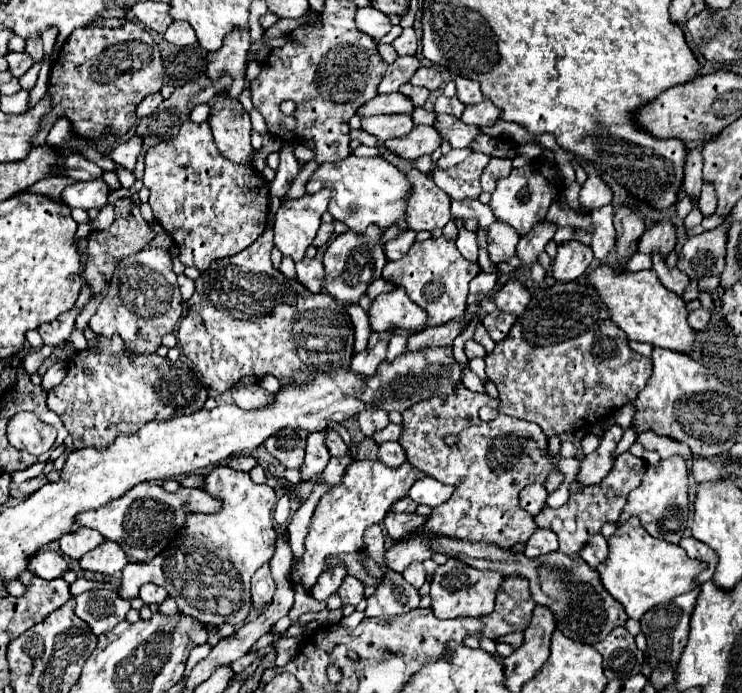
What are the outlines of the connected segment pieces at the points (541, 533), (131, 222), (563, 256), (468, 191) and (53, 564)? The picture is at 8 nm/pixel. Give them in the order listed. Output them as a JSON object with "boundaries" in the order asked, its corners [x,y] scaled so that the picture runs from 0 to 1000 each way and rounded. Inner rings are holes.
{"boundaries":[[[[725,762],[717,776],[709,782],[709,791],[706,791],[706,799],[712,805],[725,805],[730,799],[739,799],[739,797],[749,797],[752,794],[752,776],[749,771],[744,771],[744,765],[730,765]]],[[[159,289],[156,291],[156,315],[151,320],[151,326],[146,332],[137,332],[137,335],[124,335],[119,341],[119,375],[113,381],[113,395],[116,395],[116,404],[119,410],[124,413],[127,424],[132,424],[143,407],[148,407],[148,398],[154,392],[154,387],[159,384],[159,378],[167,372],[167,369],[175,369],[175,367],[183,367],[189,364],[191,358],[199,355],[199,349],[208,343],[208,332],[199,326],[199,320],[191,315],[189,309],[189,300],[181,297],[175,289]]],[[[763,349],[752,355],[752,367],[744,381],[744,398],[752,407],[771,407],[779,404],[790,387],[798,381],[798,358],[782,349]]],[[[639,219],[625,234],[609,240],[609,242],[585,242],[582,260],[585,266],[598,274],[609,289],[625,289],[625,286],[642,286],[647,283],[647,251],[655,242],[660,227],[647,219]]],[[[49,794],[49,799],[38,805],[38,823],[51,834],[70,837],[70,834],[81,834],[92,823],[92,814],[86,802],[70,794]]]]}

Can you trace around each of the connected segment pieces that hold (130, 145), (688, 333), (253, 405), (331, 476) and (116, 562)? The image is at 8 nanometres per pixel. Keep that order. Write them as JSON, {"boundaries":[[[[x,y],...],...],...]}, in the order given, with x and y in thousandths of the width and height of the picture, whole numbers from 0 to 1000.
{"boundaries":[[[[178,196],[173,205],[162,205],[151,219],[148,219],[148,228],[162,237],[164,242],[181,248],[181,240],[183,240],[183,231],[191,219],[191,199],[189,196]]],[[[809,384],[795,395],[798,416],[811,427],[819,442],[825,465],[838,473],[846,491],[873,494],[879,499],[900,502],[908,508],[927,511],[935,496],[935,476],[927,468],[927,447],[916,427],[895,418],[881,390],[830,395],[822,384]]],[[[318,551],[310,560],[310,566],[313,566],[313,580],[329,592],[345,592],[348,586],[358,586],[361,580],[367,580],[367,569],[348,554],[326,557],[323,551]]],[[[456,658],[456,661],[445,661],[442,672],[437,675],[437,684],[431,684],[431,693],[439,696],[445,704],[453,701],[453,696],[458,696],[458,690],[464,687],[464,678],[469,675],[469,670],[474,667],[472,658]]],[[[140,779],[135,788],[121,794],[121,799],[113,799],[113,805],[108,805],[105,814],[111,823],[154,828],[154,825],[167,823],[167,817],[173,814],[173,805],[170,805],[167,794],[162,794],[162,788],[156,788],[156,782]]]]}

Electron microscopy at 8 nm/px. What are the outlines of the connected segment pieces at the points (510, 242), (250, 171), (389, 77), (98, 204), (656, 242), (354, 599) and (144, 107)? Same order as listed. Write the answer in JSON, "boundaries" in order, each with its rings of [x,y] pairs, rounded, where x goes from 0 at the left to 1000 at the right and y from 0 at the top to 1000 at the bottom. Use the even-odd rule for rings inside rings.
{"boundaries":[[[[666,320],[658,329],[658,367],[660,378],[671,384],[674,378],[685,378],[690,369],[695,369],[695,352],[701,341],[687,326],[679,326],[679,320]]],[[[251,173],[235,199],[205,211],[197,219],[194,234],[194,268],[202,271],[199,294],[205,297],[210,320],[216,320],[216,326],[229,338],[237,358],[243,361],[240,372],[248,384],[261,384],[275,392],[286,375],[326,364],[358,332],[364,289],[361,263],[340,240],[323,240],[302,228],[294,219],[278,176],[261,179],[259,173]]],[[[539,81],[539,84],[534,84],[534,89],[520,98],[520,107],[518,107],[518,115],[512,118],[509,133],[523,136],[523,133],[536,130],[542,121],[553,118],[553,113],[563,101],[563,95],[566,95],[566,89],[563,89],[561,81]]],[[[137,257],[124,263],[102,263],[84,277],[84,289],[94,300],[140,300],[146,294],[146,268]]],[[[889,317],[879,323],[868,335],[868,343],[863,346],[863,364],[868,367],[889,364],[895,367],[895,372],[900,369],[903,361],[908,361],[908,355],[911,355],[911,326],[903,317]]],[[[466,831],[458,851],[456,851],[456,857],[458,857],[464,872],[482,874],[485,866],[491,866],[491,843],[477,831]]],[[[210,133],[210,136],[202,136],[199,141],[194,141],[191,147],[189,147],[189,153],[183,156],[183,165],[186,165],[186,170],[194,170],[194,167],[199,167],[199,165],[205,165],[213,153],[216,153],[216,147],[218,147],[221,141]]]]}

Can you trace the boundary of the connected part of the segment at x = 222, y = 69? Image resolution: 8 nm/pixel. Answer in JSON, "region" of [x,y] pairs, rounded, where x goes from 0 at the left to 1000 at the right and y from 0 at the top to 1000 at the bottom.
{"region":[[[315,40],[307,55],[302,55],[296,72],[280,75],[280,113],[294,115],[299,107],[315,113],[313,124],[305,130],[310,141],[321,141],[329,130],[329,101],[332,101],[332,75],[337,69],[337,43]]]}

